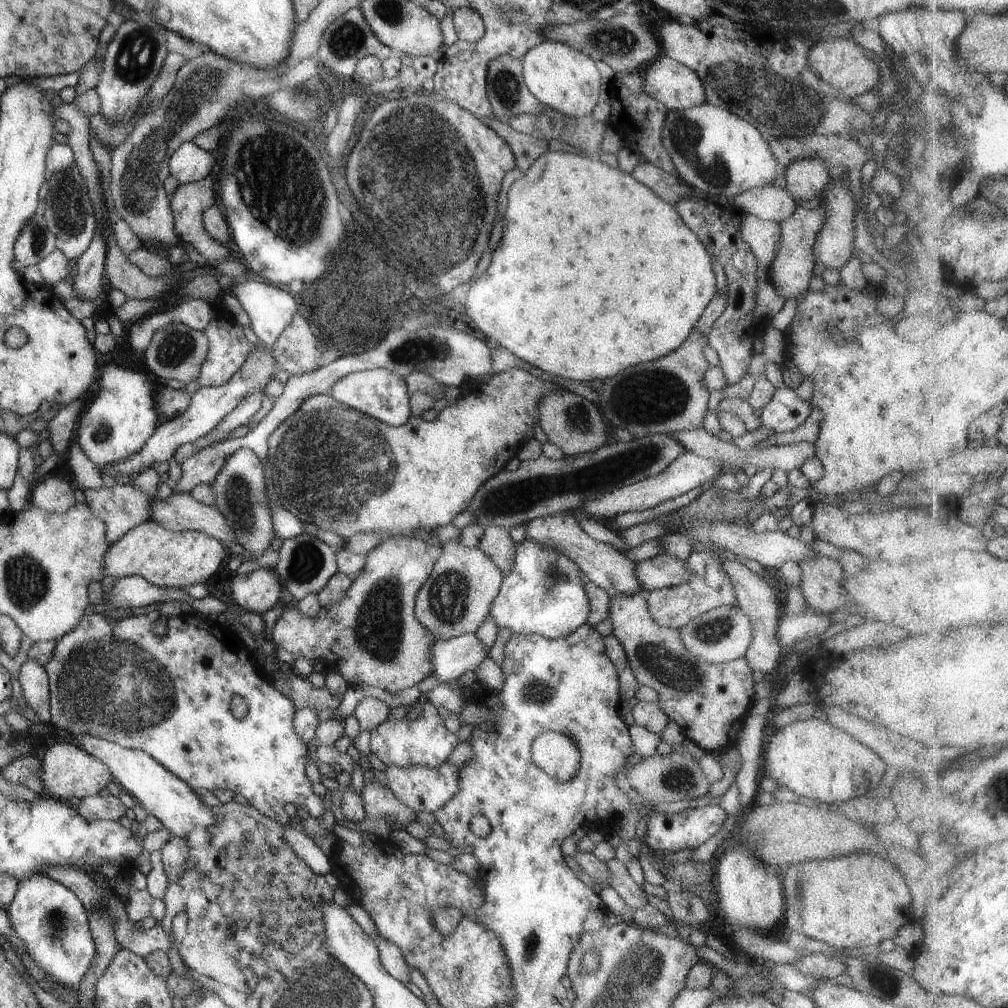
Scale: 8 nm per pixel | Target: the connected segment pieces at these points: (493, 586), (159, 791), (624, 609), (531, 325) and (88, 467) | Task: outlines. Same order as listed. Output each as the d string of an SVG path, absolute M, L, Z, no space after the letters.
M446 533L442 538L440 554L432 565L427 581L419 588L414 599L415 619L431 632L438 641L474 633L479 624L488 616L491 602L497 596L502 582L500 569L478 547L467 547L455 540L455 535Z
M86 733L77 734L74 737L79 748L102 761L107 766L112 781L123 788L147 815L155 817L161 825L166 827L171 836L185 837L197 825L209 827L214 823L213 809L204 806L195 792L183 783L183 780L176 778L145 752L125 749Z
M640 590L633 595L616 595L610 598L608 617L612 636L621 644L633 677L639 685L651 688L657 694L661 711L673 721L681 735L706 751L721 751L735 746L736 735L741 730L746 715L754 702L752 671L744 657L727 663L707 663L699 656L691 655L680 640L677 628L663 627L651 619L646 600L647 592Z
M545 149L523 176L517 178L507 190L507 208L502 222L501 240L493 251L487 270L469 284L463 301L465 312L480 337L495 340L499 347L507 349L513 356L543 373L577 382L603 381L632 365L658 360L674 352L687 339L703 308L716 294L707 252L697 236L681 221L674 206L660 200L643 184L633 180L631 174L609 168L607 164L601 164L597 157Z
M72 440L68 446L67 464L71 468L71 476L75 486L82 492L88 489L97 489L103 486L100 478L100 472L85 457L85 454L78 448L78 445Z

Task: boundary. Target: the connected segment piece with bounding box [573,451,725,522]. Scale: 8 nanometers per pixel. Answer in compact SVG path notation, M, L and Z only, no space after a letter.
M687 451L677 456L661 473L648 476L644 480L623 486L623 488L600 495L595 499L590 499L579 510L574 511L573 514L576 517L580 514L583 517L590 516L599 522L607 522L628 511L644 511L715 479L722 472L723 466L725 465L714 459L705 459Z

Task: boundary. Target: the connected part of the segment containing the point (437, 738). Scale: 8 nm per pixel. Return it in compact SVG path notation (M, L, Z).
M428 701L423 704L423 710L415 720L405 720L404 717L401 720L393 720L388 717L383 723L375 726L370 734L370 752L374 753L385 766L405 767L421 764L433 767L446 761L458 744L457 736L445 728L444 721Z

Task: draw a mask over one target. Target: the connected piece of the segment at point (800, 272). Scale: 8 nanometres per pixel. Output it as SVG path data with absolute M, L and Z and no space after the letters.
M817 199L815 208L805 208L805 206L796 206L793 213L782 222L778 223L780 229L780 238L777 242L777 251L774 260L765 272L767 283L780 295L785 301L791 298L799 298L801 294L807 292L807 287L812 278L812 262L810 249L814 244L816 233L824 224L824 215L826 208L821 205L821 200Z

